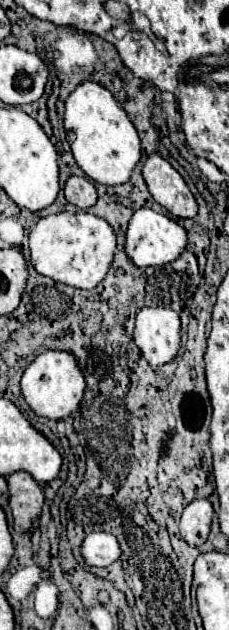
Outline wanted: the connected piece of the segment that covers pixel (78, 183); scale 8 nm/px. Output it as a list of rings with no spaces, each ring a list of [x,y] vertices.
[[[71,176],[65,182],[65,200],[77,208],[89,208],[97,202],[97,192],[95,186],[91,184],[91,180],[87,178],[79,178],[79,176]]]

